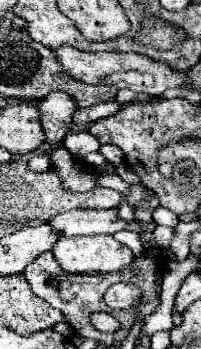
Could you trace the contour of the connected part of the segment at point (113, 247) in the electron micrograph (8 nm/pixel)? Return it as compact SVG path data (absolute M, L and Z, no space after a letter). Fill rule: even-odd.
M111 235L81 237L59 237L51 251L69 273L109 273L121 271L133 261L133 253L127 245L115 241Z

